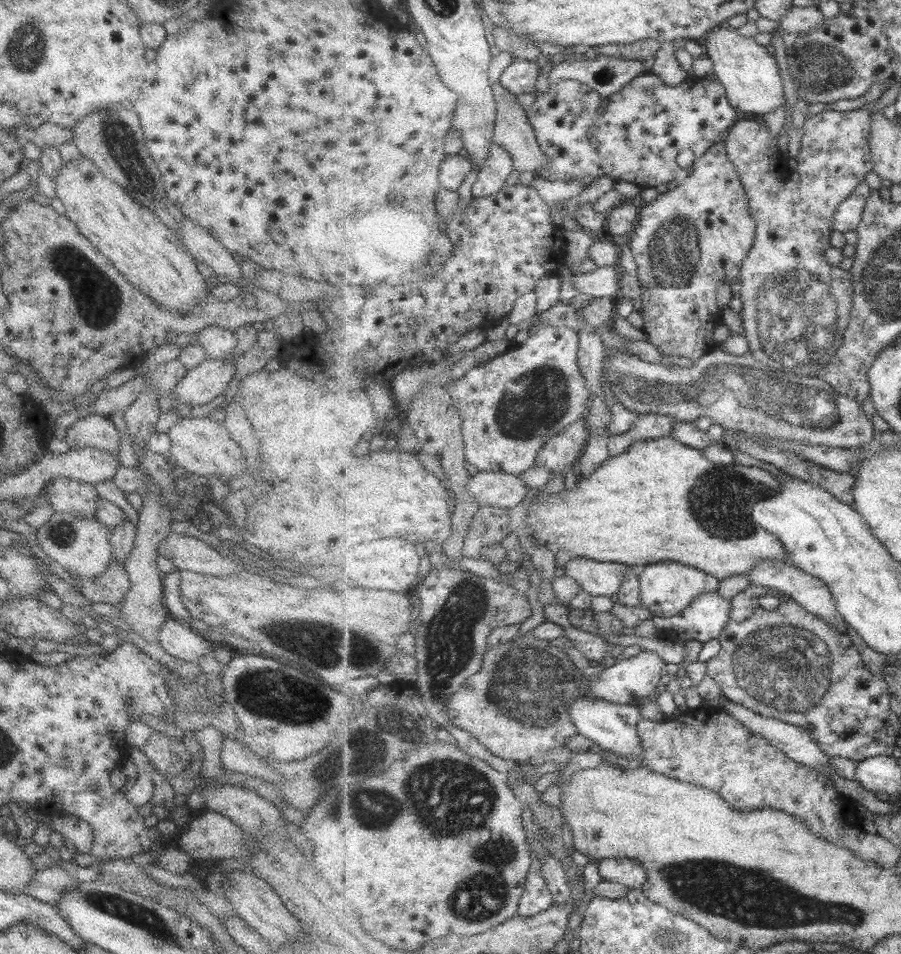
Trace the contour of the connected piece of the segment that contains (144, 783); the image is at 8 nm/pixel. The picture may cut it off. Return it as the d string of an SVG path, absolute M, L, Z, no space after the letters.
M131 746L126 760L136 767L136 777L133 785L125 791L126 799L133 806L143 806L153 794L152 774L154 767L146 755L139 749Z

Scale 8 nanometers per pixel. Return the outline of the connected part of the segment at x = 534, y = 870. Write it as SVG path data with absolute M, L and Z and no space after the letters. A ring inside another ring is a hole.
M532 857L532 868L529 870L528 883L519 906L517 914L530 917L553 907L553 893L545 882L541 873L543 861L539 857Z

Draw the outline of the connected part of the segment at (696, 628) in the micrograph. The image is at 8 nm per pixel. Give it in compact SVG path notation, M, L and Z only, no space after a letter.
M710 593L699 596L688 609L677 614L677 616L663 618L654 617L656 630L665 630L669 636L677 636L677 640L698 640L699 642L709 642L713 638L718 639L724 632L725 626L731 623L733 614L732 600L725 600L719 594Z

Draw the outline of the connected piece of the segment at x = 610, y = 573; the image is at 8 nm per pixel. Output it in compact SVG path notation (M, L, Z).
M578 557L564 565L564 573L579 582L582 589L592 597L615 598L620 592L625 574L629 573L629 565Z

